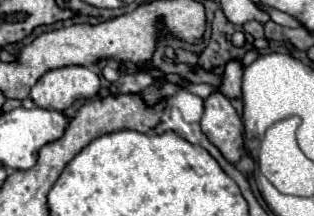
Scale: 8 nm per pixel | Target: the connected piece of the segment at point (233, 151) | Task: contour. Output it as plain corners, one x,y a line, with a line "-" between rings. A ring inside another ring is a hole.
223,93
205,99
201,131
221,149
229,163
237,163
243,155
243,121

